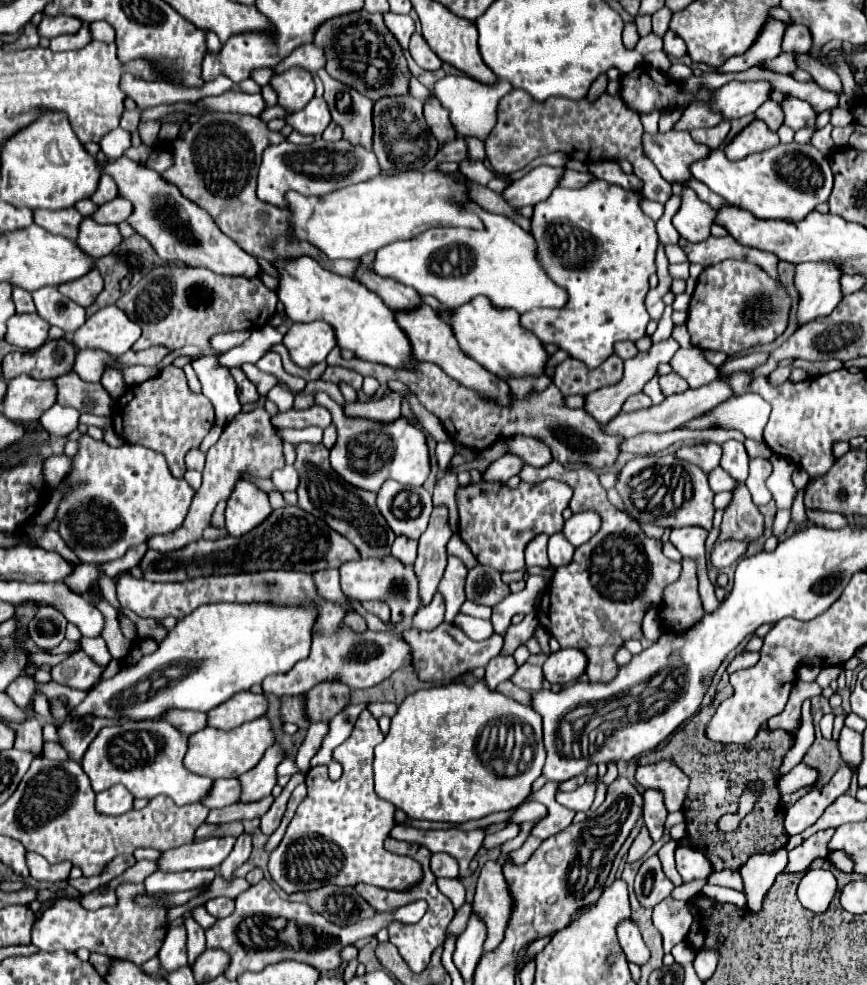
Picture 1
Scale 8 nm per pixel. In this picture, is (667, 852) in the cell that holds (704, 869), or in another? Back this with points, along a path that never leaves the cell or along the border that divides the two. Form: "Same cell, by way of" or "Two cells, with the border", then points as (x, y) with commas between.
Two cells, with the border (680, 845), (676, 848), (676, 851), (674, 852), (675, 863), (677, 863), (677, 869), (679, 870), (680, 876), (685, 880), (685, 882)

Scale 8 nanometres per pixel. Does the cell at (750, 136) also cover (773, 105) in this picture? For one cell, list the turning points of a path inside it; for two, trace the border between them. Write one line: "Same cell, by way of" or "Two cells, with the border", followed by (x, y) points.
Two cells, with the border (756, 118), (763, 120), (768, 125), (768, 128), (772, 130), (772, 132), (777, 132)

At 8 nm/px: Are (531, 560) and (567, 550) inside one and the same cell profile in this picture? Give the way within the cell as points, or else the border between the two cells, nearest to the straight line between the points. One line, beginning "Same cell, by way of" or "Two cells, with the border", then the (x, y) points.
Two cells, with the border (549, 535), (547, 553), (550, 559), (551, 567)

